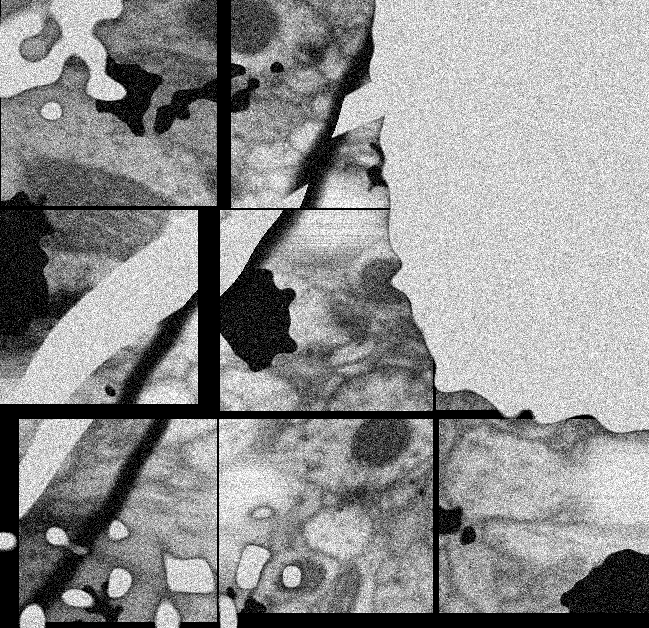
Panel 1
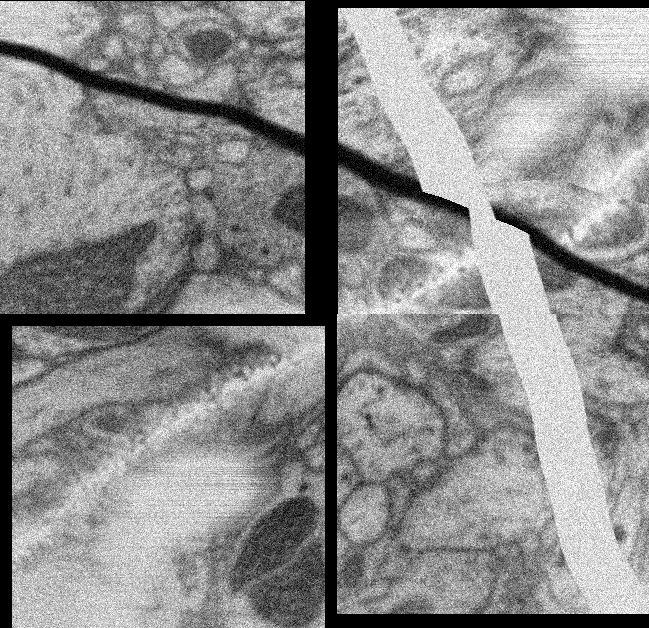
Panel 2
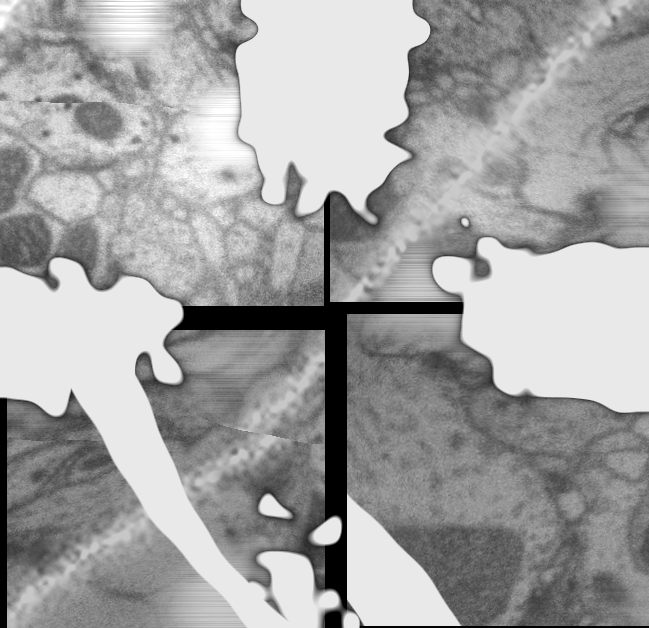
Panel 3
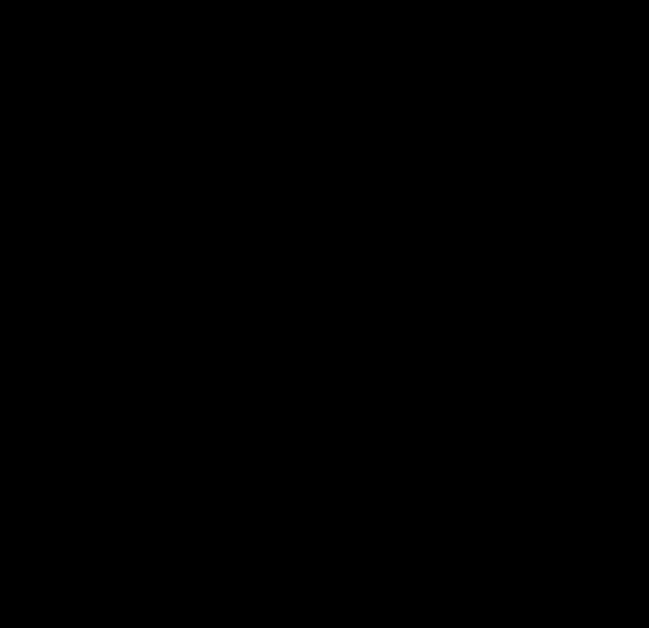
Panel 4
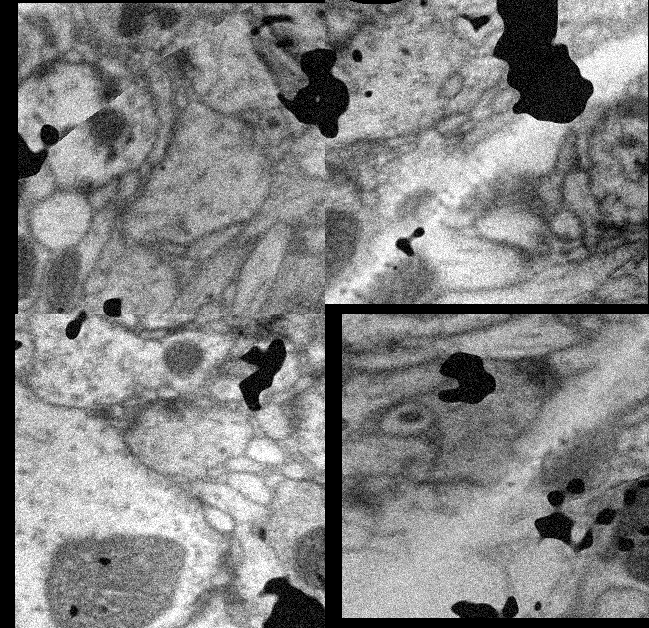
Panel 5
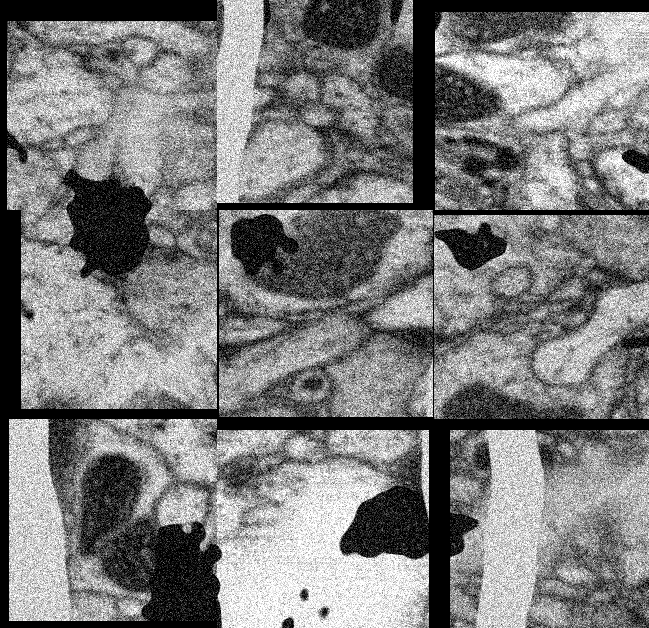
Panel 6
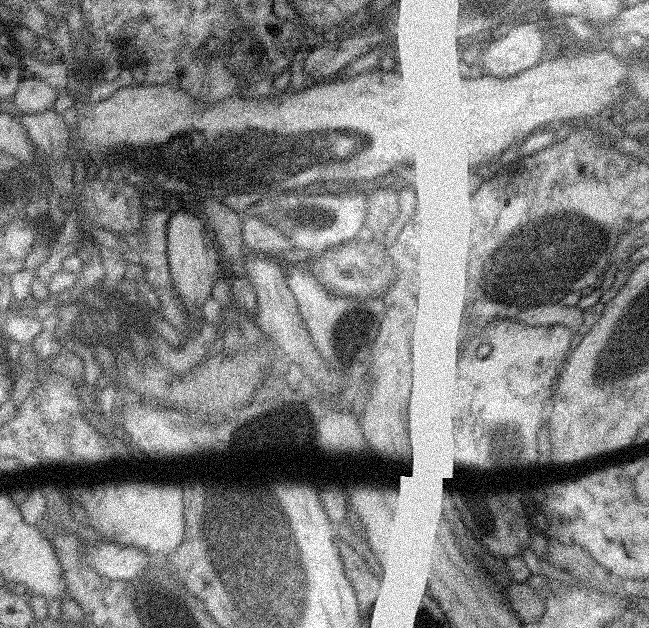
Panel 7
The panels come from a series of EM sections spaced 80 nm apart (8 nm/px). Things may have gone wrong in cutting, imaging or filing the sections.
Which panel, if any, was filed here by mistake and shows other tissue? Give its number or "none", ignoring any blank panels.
7

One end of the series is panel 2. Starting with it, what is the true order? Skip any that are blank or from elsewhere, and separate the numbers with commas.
2, 6, 5, 3, 1

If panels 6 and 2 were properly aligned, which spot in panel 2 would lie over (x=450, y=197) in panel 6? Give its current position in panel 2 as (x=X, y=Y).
(x=405, y=366)

